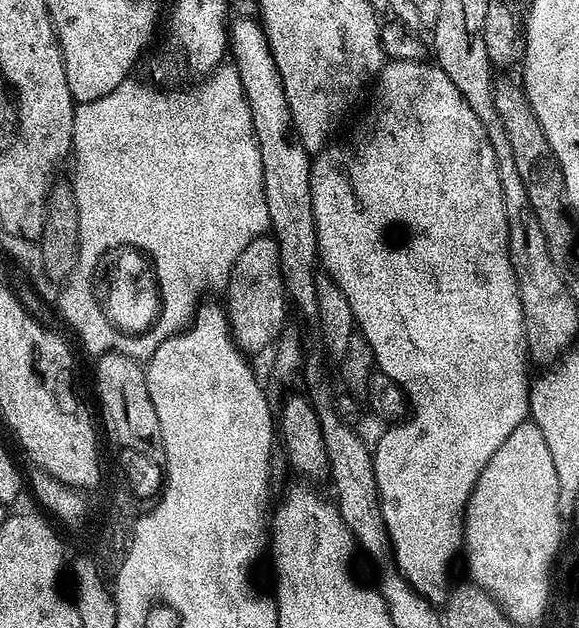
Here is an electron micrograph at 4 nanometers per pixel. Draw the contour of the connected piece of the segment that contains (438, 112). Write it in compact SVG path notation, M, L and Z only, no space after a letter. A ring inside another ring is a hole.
M386 61L382 66L380 74L375 79L375 87L377 91L373 94L373 103L369 106L369 111L365 114L365 119L357 126L357 131L353 134L353 139L350 142L337 142L326 145L325 149L316 151L315 157L312 159L313 167L311 168L311 208L315 212L315 228L317 229L317 256L323 270L326 270L328 277L334 284L338 285L346 297L347 303L351 306L356 329L367 340L367 344L371 344L373 349L373 361L376 369L380 373L391 376L391 380L395 380L401 385L401 389L407 395L408 405L411 407L412 416L406 417L404 420L398 421L390 430L385 430L381 434L381 439L378 440L377 446L372 447L373 463L375 464L375 484L379 488L379 496L381 497L381 511L383 512L383 524L389 533L389 545L391 547L391 558L395 563L395 569L405 577L409 582L410 588L426 598L428 602L434 604L444 603L450 589L451 581L449 582L449 565L453 562L453 557L458 557L459 551L463 546L463 535L465 532L465 510L469 507L469 497L475 488L475 484L479 480L479 472L483 472L483 468L487 468L487 460L491 460L491 456L495 456L495 452L499 448L499 444L503 444L503 440L507 440L507 436L511 436L511 432L515 432L515 428L519 428L521 422L526 421L530 417L529 412L529 388L531 385L531 373L529 374L529 366L531 367L531 359L529 356L529 345L527 344L527 336L525 335L525 321L523 320L523 304L519 296L519 284L517 277L513 271L513 265L509 259L509 233L507 232L507 208L503 204L503 188L499 184L499 168L495 164L495 152L491 148L491 140L487 140L487 132L483 128L483 124L479 124L479 116L475 116L475 112L471 112L471 107L467 105L467 100L463 100L463 96L459 96L459 88L455 88L455 84L451 84L451 76L447 76L447 72L443 72L428 61Z

